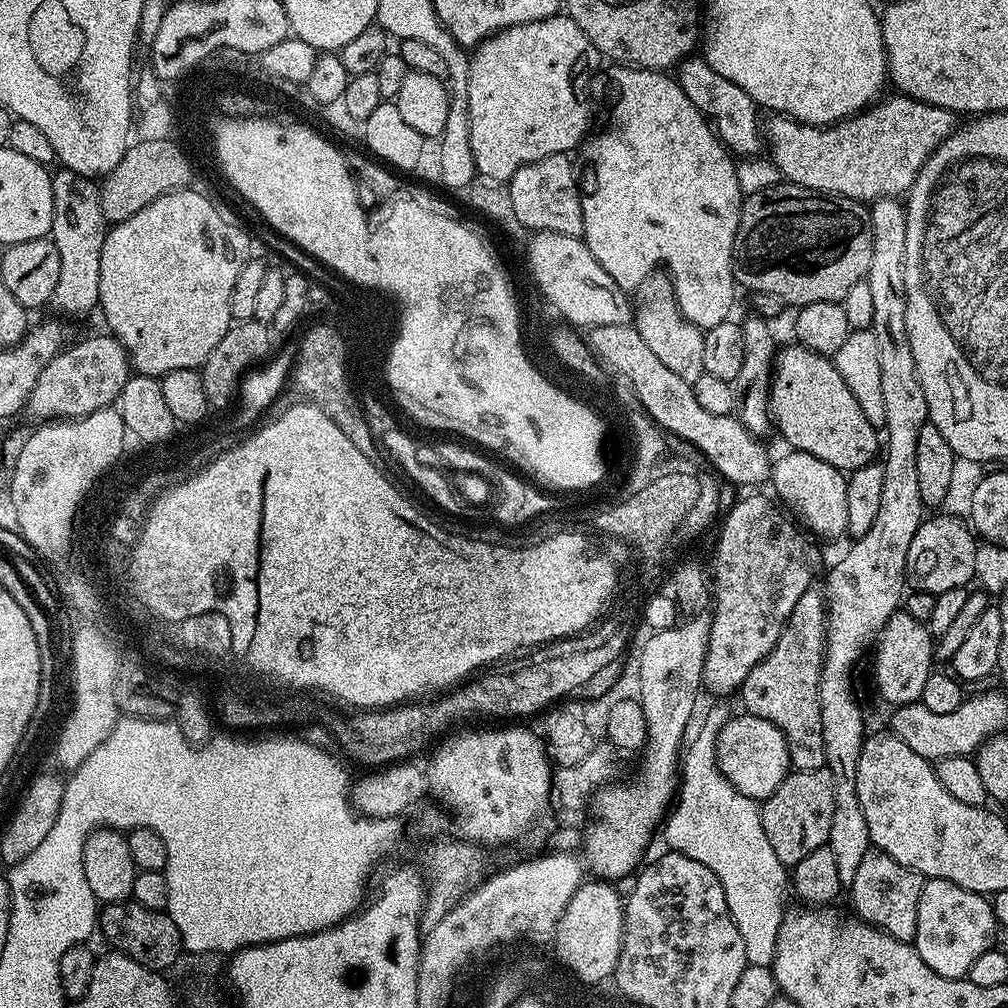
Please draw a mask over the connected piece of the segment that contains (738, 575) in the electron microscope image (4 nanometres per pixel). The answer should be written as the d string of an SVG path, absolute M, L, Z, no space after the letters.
M748 496L729 510L728 517L723 517L720 541L716 544L712 625L702 677L703 687L707 691L709 688L716 698L739 693L750 670L774 650L790 610L813 587L812 579L820 568L819 550L783 514L766 497Z

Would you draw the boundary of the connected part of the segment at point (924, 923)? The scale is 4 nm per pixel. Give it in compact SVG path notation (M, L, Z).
M928 878L918 898L918 926L914 947L922 962L947 980L967 977L970 966L986 950L997 943L998 925L994 918L992 901L987 895L971 892L949 880Z

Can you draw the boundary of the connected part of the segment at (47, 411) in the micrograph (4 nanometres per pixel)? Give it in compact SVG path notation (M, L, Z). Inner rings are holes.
M103 335L88 336L77 344L69 343L50 361L46 370L42 370L26 405L26 412L36 422L89 416L119 401L122 386L126 386L130 375L128 351L115 336Z

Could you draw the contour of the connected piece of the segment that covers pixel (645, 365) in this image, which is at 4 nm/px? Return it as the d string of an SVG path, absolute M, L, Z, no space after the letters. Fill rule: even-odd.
M631 323L589 328L586 343L612 372L616 371L616 374L628 380L641 406L665 433L673 432L678 439L693 444L730 483L760 484L769 479L770 459L767 450L760 445L763 443L746 431L735 415L715 416L702 410L702 406L698 406L698 398L694 398L692 385L678 378L678 374L673 374L651 352L642 334L638 334Z

